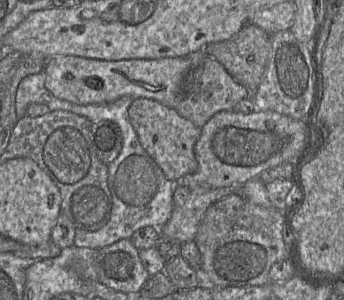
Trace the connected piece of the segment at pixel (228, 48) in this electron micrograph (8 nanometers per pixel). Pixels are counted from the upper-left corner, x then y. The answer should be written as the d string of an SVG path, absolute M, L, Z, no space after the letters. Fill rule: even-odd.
M253 23L245 24L229 40L210 43L204 48L206 56L215 58L228 73L250 92L255 92L263 81L271 52L271 35Z

